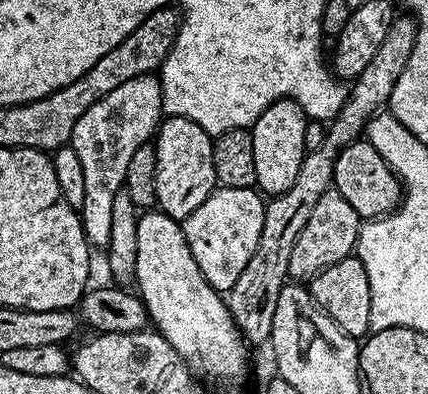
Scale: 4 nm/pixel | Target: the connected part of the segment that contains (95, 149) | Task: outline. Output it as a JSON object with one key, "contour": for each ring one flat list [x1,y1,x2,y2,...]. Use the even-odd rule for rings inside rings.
{"contour":[[150,73,134,76,134,80,126,80,126,84,118,84,114,92,102,96,98,104,90,104,90,108,78,116,70,145,74,152,78,152,78,160,82,160,82,176,86,184,78,213,84,224,84,235,93,247,107,247,110,240,110,228,107,224,102,224,102,216,108,215,110,207,114,205,118,189,118,168,123,167,126,156,133,154,146,140,144,118,159,119,163,114,160,80,155,73]]}

